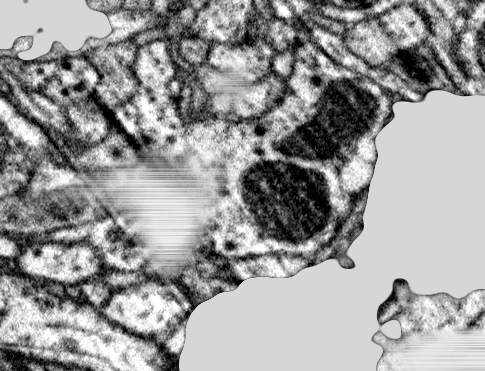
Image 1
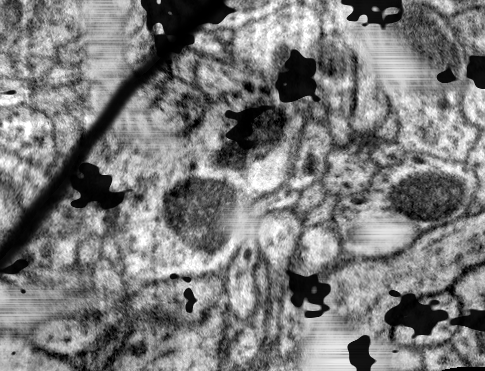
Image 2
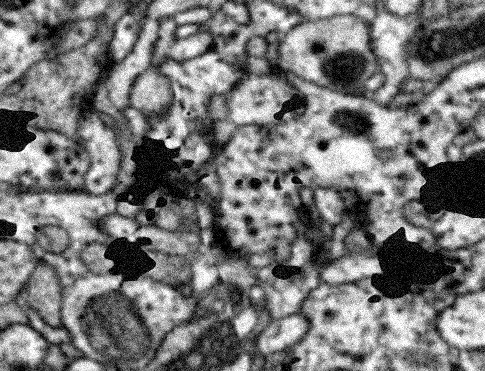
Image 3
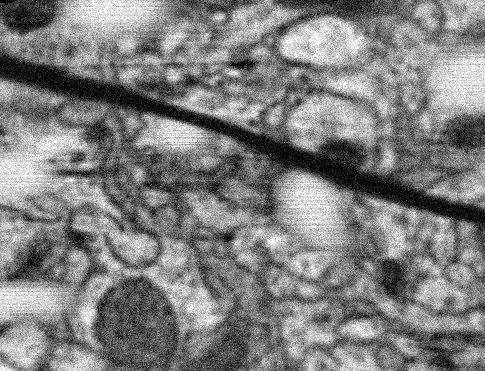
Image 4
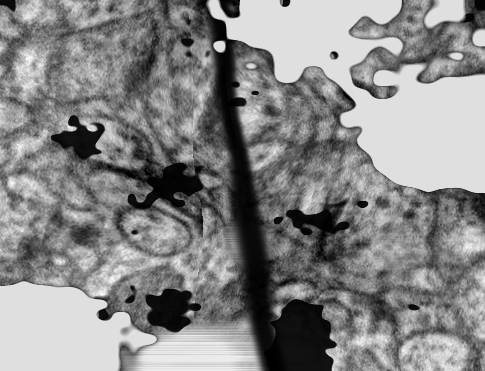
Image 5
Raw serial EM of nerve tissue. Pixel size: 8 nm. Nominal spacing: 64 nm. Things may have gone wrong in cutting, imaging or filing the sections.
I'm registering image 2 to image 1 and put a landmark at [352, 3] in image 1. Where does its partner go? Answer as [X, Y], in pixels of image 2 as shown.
[245, 5]

